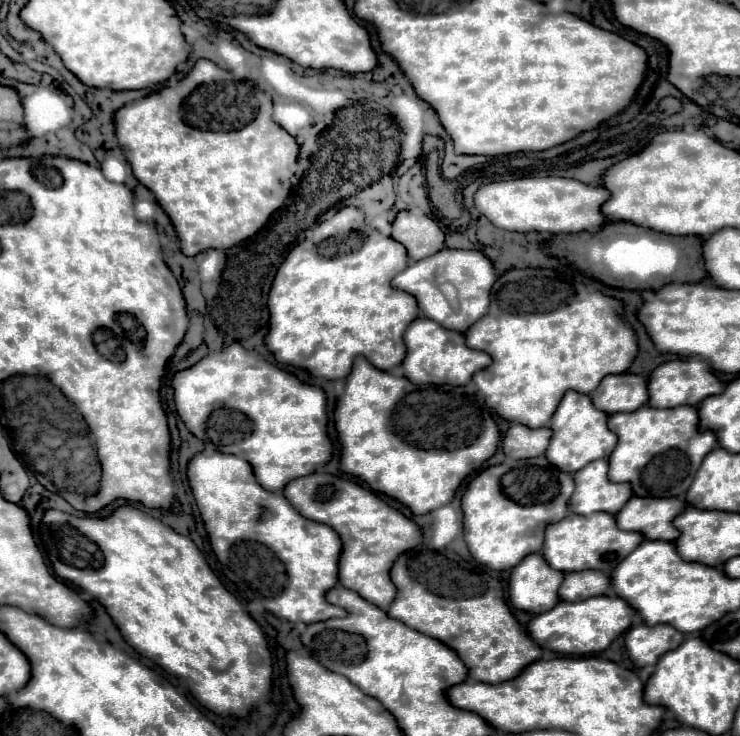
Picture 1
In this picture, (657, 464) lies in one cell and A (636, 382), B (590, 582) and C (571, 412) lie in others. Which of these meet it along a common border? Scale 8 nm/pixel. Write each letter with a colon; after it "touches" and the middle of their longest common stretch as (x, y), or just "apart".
A: touches (629, 411)
B: apart
C: touches (614, 433)

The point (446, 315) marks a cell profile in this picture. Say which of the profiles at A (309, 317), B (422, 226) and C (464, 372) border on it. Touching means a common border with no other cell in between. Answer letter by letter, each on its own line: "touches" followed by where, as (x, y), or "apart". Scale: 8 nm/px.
A: touches (404, 290)
B: touches (428, 256)
C: touches (440, 324)

